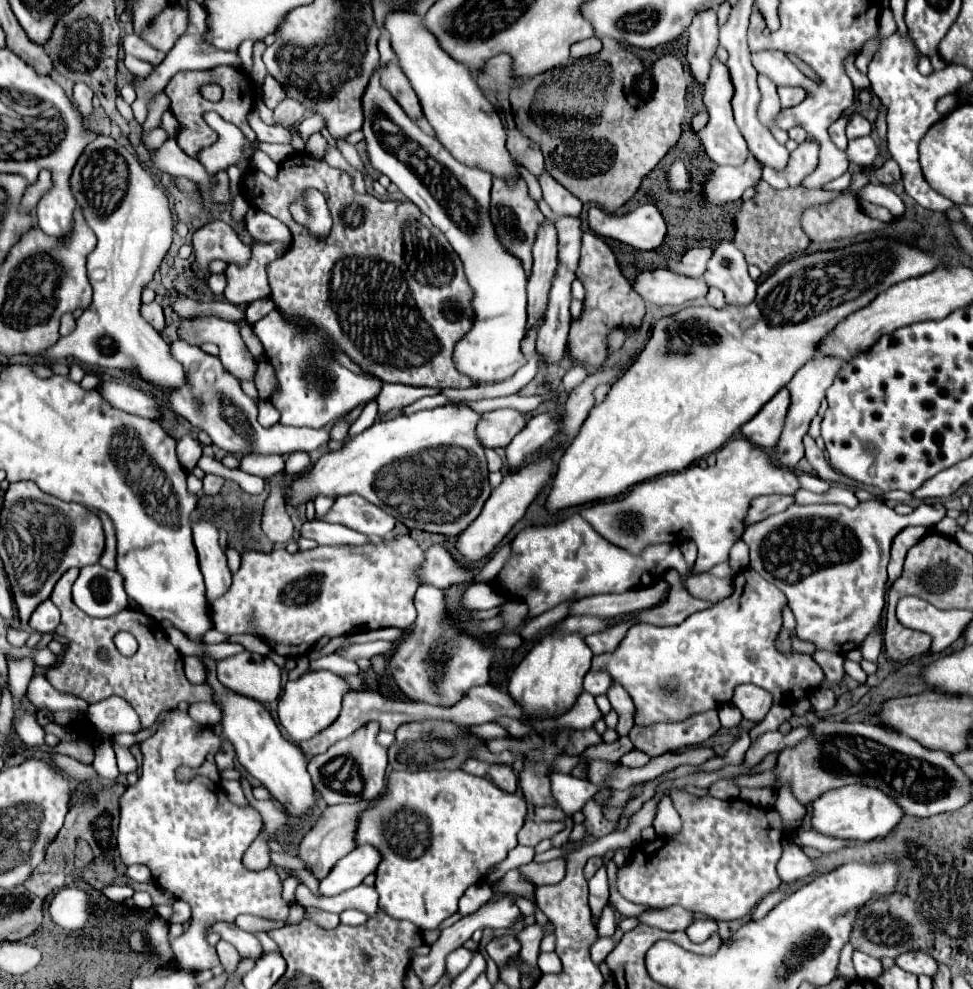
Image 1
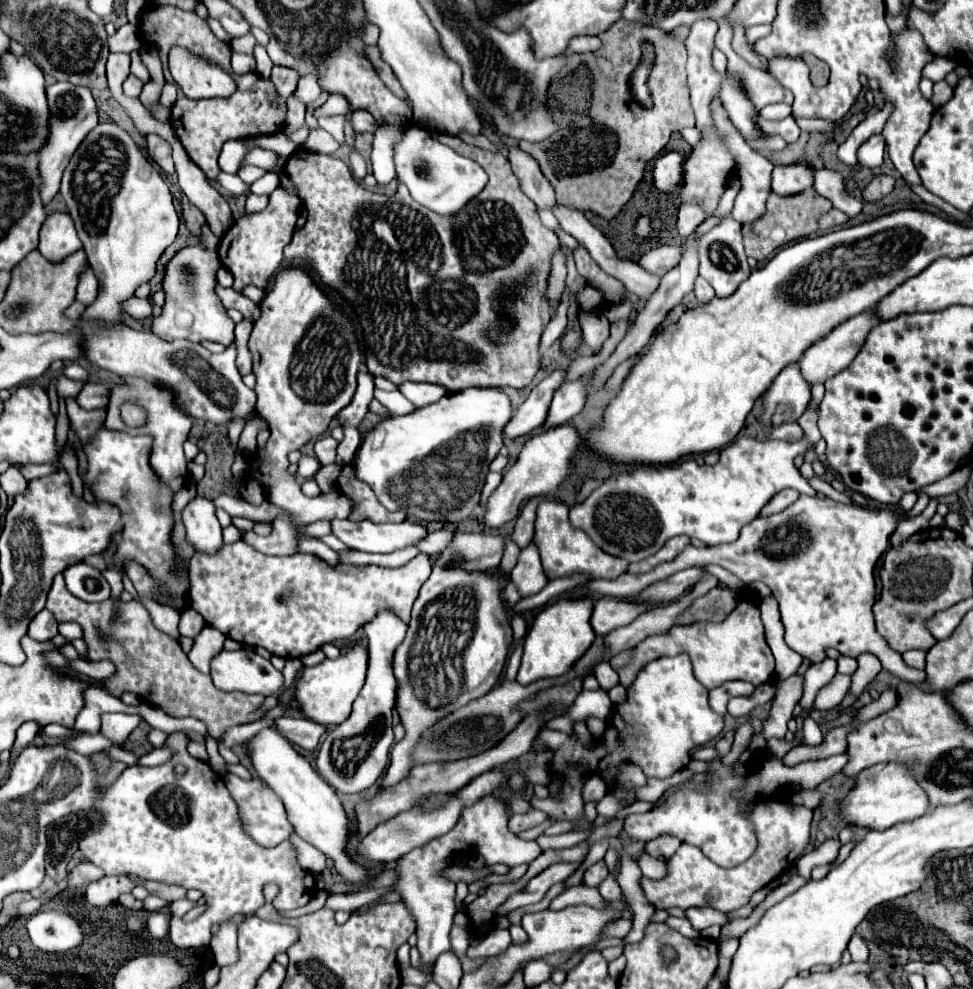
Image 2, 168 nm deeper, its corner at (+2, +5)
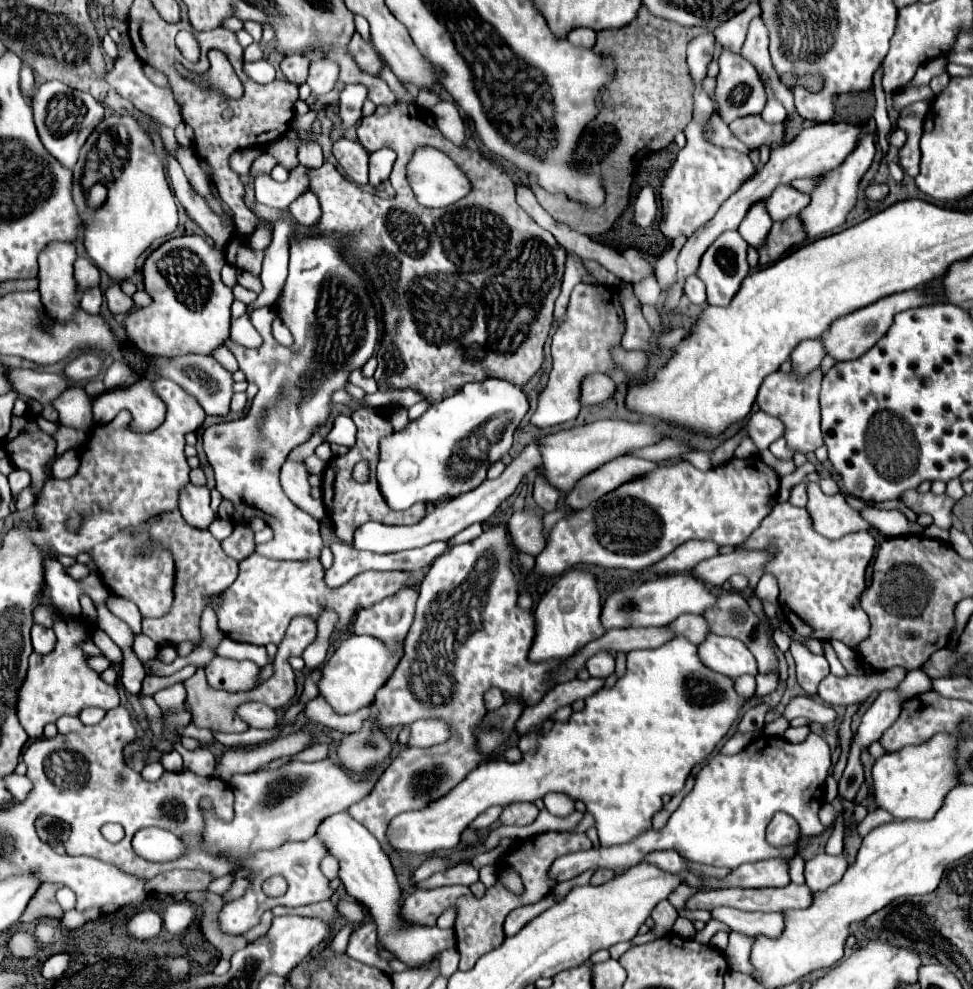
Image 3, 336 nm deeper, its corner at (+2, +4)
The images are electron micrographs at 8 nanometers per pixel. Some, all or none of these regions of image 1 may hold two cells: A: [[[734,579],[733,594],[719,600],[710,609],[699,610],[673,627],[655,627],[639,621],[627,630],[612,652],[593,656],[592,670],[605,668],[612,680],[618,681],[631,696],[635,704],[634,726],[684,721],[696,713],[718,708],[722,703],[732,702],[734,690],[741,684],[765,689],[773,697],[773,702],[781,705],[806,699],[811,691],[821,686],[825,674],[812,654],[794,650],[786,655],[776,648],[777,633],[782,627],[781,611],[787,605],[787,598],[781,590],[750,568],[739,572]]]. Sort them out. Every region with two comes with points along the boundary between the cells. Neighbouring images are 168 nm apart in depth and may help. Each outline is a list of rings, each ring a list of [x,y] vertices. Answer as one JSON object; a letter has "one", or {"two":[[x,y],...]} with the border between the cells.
{"A":"one"}

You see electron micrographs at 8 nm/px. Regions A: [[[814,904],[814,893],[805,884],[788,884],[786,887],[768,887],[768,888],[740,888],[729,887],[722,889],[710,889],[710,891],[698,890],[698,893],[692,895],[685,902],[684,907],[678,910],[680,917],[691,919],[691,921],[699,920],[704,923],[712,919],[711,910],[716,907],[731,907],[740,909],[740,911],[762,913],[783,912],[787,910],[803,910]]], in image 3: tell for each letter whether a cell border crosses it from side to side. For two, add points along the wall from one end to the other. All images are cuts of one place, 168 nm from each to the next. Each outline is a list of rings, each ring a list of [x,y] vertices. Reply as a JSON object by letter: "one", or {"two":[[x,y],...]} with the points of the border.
{"A":{"two":[[680,908],[685,910],[706,908],[710,911]]}}

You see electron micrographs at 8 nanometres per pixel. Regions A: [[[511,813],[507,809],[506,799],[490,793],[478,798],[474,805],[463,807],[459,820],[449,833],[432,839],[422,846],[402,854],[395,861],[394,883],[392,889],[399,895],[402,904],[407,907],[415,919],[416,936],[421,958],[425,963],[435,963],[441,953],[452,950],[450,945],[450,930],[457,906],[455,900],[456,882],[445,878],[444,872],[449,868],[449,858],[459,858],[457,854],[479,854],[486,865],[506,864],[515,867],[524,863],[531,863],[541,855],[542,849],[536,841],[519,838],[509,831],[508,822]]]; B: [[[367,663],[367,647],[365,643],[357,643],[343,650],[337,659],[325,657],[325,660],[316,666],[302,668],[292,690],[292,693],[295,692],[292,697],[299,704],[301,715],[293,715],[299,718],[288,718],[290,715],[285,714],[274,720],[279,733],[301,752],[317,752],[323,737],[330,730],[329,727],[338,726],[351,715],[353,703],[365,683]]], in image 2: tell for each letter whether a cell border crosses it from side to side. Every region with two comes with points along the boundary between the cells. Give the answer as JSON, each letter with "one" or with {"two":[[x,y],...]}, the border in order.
{"A":"one","B":{"two":[[300,715],[315,721],[329,726]]}}

